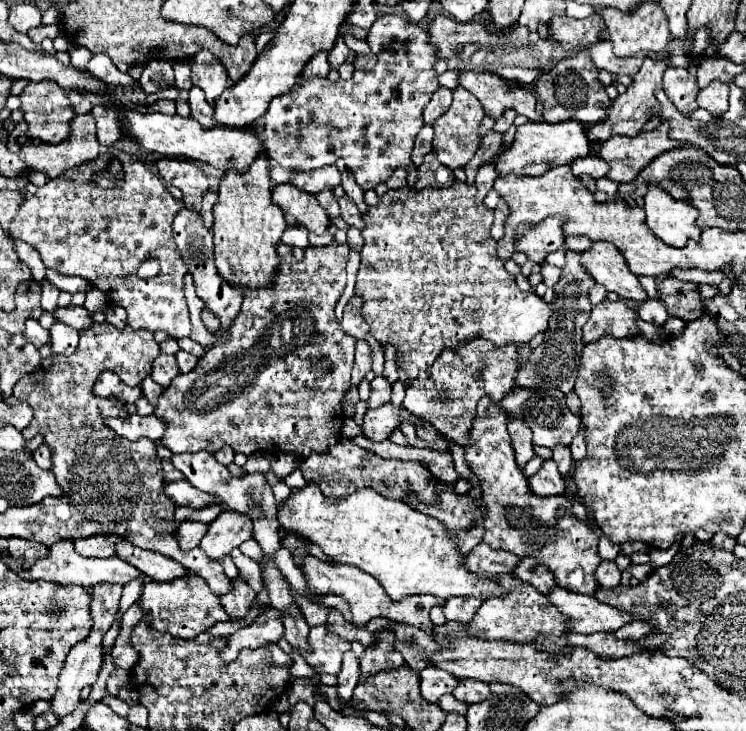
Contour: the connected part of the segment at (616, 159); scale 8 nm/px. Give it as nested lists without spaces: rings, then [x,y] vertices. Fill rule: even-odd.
[[[659,124],[653,132],[641,132],[635,138],[609,138],[599,146],[599,156],[611,166],[609,178],[613,182],[631,182],[659,154],[681,146],[679,140],[669,138],[669,126]]]

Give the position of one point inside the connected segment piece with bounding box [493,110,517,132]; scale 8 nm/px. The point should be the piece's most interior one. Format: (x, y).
(506, 120)

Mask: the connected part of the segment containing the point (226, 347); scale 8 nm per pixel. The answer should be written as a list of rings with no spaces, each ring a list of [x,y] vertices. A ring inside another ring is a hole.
[[[333,240],[331,244],[323,246],[323,248],[315,248],[315,246],[307,246],[305,248],[305,256],[301,260],[295,260],[291,246],[279,244],[277,246],[277,254],[281,258],[281,270],[275,274],[275,284],[273,290],[247,290],[241,310],[231,326],[231,336],[225,340],[223,334],[217,330],[215,332],[215,346],[211,350],[205,352],[205,356],[199,360],[199,364],[195,366],[195,370],[191,370],[189,374],[179,374],[171,386],[161,394],[155,416],[161,418],[163,422],[167,422],[167,430],[163,434],[163,438],[157,440],[157,444],[169,448],[173,454],[181,454],[181,452],[199,452],[199,450],[207,450],[209,454],[215,454],[217,450],[221,450],[223,446],[231,446],[233,452],[243,452],[243,454],[253,454],[257,452],[271,452],[271,454],[295,454],[297,458],[307,458],[311,452],[325,452],[329,450],[331,444],[339,442],[341,438],[341,426],[345,420],[341,400],[343,394],[351,388],[351,368],[353,368],[353,356],[355,356],[355,342],[357,338],[349,336],[343,332],[343,328],[339,326],[337,318],[335,318],[335,304],[339,300],[339,296],[345,290],[347,284],[347,272],[345,272],[345,264],[347,264],[347,254],[349,254],[349,246],[347,244],[339,244],[337,240]]]

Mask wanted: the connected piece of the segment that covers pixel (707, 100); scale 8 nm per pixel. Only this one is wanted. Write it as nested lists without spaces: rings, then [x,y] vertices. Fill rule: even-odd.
[[[711,82],[709,86],[701,88],[701,92],[697,96],[697,104],[719,118],[729,108],[727,98],[729,98],[729,86],[723,82]]]

